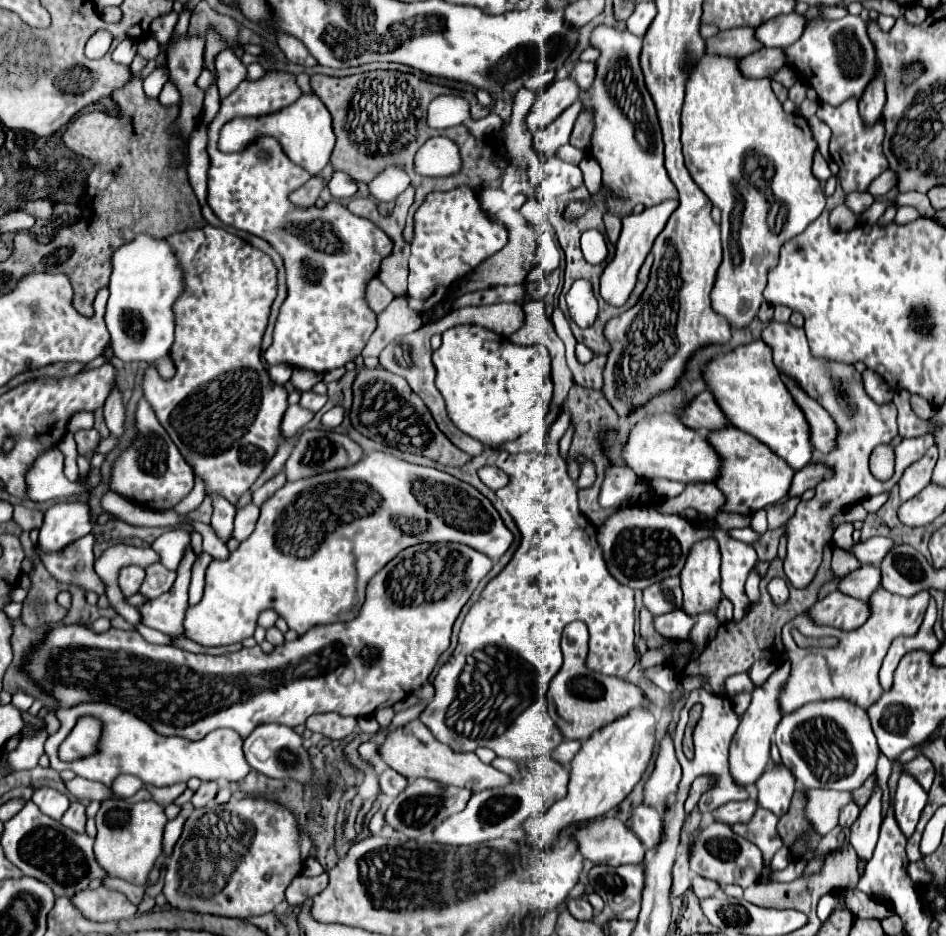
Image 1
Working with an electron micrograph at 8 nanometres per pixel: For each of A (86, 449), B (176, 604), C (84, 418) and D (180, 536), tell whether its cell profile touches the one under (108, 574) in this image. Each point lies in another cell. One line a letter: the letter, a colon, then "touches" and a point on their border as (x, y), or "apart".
A: apart
B: touches (139, 614)
C: apart
D: touches (156, 552)

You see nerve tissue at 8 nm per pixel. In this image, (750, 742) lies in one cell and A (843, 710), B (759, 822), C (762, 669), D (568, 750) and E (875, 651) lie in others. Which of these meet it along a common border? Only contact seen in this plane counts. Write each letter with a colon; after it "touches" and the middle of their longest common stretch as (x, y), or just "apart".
A: touches (777, 726)
B: apart
C: touches (768, 676)
D: apart
E: touches (784, 684)

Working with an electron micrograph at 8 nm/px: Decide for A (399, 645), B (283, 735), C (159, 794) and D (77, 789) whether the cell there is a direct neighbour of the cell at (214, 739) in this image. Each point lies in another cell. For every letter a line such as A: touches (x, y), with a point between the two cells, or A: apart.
A: touches (150, 724)
B: touches (244, 756)
C: touches (165, 785)
D: touches (94, 780)

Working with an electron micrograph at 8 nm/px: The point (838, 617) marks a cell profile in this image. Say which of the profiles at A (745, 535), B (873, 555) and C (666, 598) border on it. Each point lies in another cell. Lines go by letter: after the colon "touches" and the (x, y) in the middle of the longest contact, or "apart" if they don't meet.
A: apart
B: apart
C: apart

